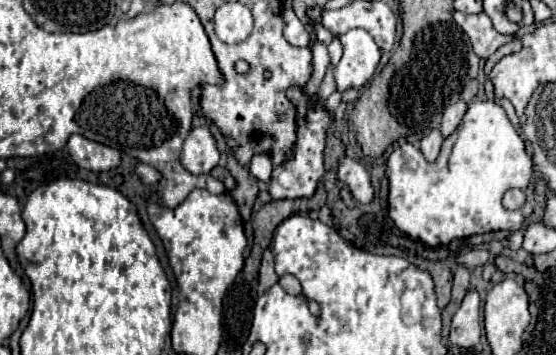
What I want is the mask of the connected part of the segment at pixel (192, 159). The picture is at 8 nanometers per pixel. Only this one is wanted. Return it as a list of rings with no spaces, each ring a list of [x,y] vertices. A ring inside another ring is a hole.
[[[197,127],[185,139],[181,151],[181,165],[189,173],[209,173],[219,163],[217,143],[207,127]]]

